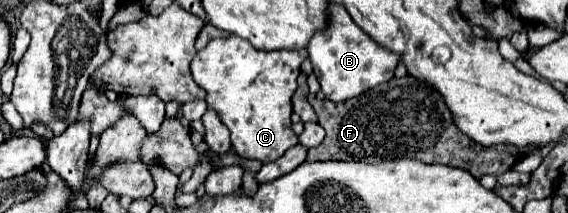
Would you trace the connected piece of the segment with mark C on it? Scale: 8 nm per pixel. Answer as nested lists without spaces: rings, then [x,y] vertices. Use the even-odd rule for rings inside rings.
[[[230,35],[226,39],[212,39],[192,59],[192,79],[206,91],[204,101],[208,109],[216,111],[220,121],[230,129],[232,149],[240,157],[268,163],[276,161],[298,143],[290,121],[290,99],[296,91],[300,65],[306,57],[306,49],[260,51],[248,41]]]

